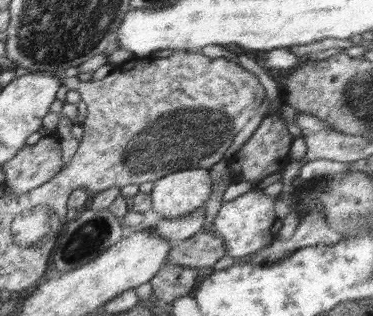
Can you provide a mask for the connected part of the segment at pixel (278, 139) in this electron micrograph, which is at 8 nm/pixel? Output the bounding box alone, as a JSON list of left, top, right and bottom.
[229,114,294,183]

